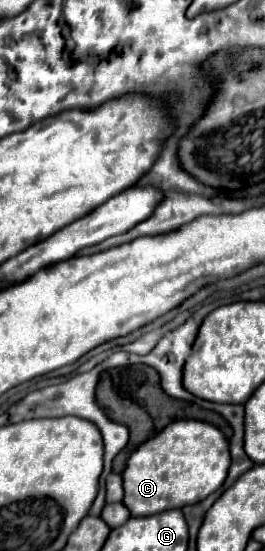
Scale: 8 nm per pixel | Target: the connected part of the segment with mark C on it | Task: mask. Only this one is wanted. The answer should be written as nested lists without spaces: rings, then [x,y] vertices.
[[[174,420],[162,432],[142,442],[126,460],[122,502],[132,516],[152,516],[164,510],[184,508],[218,490],[228,466],[228,442],[218,428],[200,420]]]

